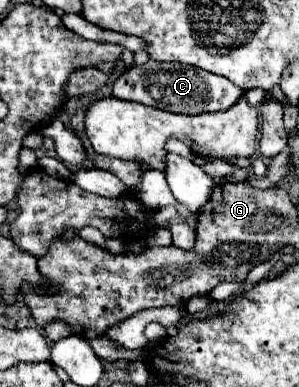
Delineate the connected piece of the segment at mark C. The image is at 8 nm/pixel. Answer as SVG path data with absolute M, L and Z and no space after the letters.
M150 60L144 66L128 68L120 78L116 78L112 86L114 86L112 90L114 98L132 100L146 106L156 106L166 112L190 114L190 116L228 110L244 94L236 84L230 84L230 80L216 76L212 72L206 72L202 68L194 68L178 62L154 62L154 60Z

